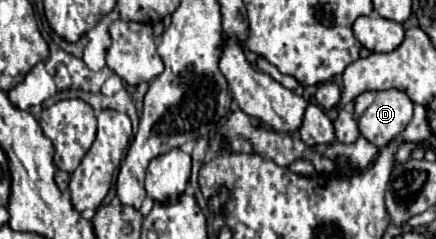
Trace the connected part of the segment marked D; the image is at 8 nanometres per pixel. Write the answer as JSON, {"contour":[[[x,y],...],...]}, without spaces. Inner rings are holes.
{"contour":[[[397,88],[363,92],[353,100],[353,104],[359,132],[377,148],[391,142],[413,116],[413,102]]]}

